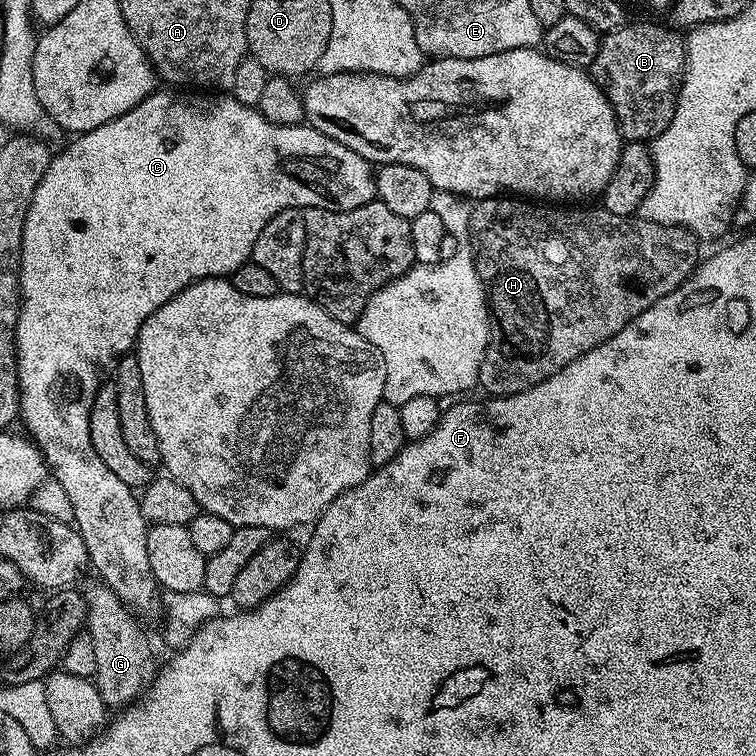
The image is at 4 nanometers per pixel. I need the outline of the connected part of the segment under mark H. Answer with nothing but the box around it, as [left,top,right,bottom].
[468,196,702,397]

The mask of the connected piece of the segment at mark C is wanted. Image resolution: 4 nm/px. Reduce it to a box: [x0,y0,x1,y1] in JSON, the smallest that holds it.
[16,91,376,618]

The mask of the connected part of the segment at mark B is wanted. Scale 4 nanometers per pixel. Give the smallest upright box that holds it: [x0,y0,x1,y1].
[590,22,685,142]

